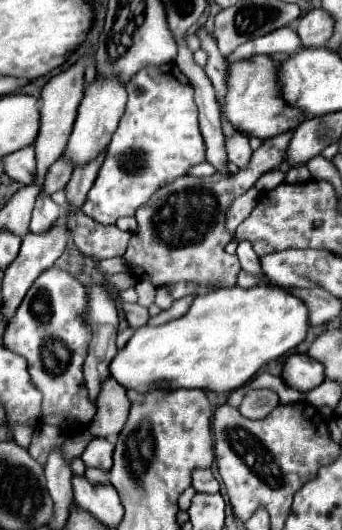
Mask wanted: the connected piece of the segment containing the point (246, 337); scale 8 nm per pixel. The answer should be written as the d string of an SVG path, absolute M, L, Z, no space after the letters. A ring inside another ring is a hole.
M260 283L252 289L224 287L192 301L186 315L164 325L138 327L110 363L110 375L140 393L152 383L160 387L208 389L230 393L256 371L282 357L306 339L308 307L288 289Z

